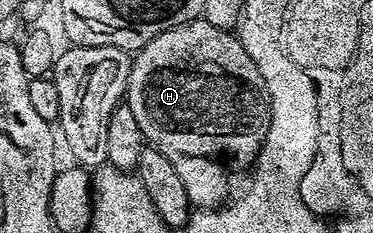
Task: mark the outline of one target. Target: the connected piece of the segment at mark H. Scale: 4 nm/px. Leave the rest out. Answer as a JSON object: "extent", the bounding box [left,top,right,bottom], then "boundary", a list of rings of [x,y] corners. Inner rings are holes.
{"extent":[125,19,271,209],"boundary":[[[202,19],[181,23],[181,27],[173,27],[169,31],[161,31],[161,35],[157,35],[157,39],[145,43],[145,47],[134,54],[125,104],[133,111],[137,124],[141,126],[144,142],[157,151],[161,151],[161,155],[165,155],[165,159],[169,159],[169,163],[173,163],[173,168],[177,171],[181,183],[185,183],[185,195],[190,199],[192,206],[199,209],[217,209],[228,200],[227,192],[231,189],[231,164],[235,161],[237,168],[250,170],[259,157],[259,152],[271,126],[271,97],[261,79],[261,71],[257,67],[257,63],[253,63],[253,59],[249,59],[249,51],[245,51],[245,47],[239,42],[238,36],[234,32],[213,27],[213,23]]]}

